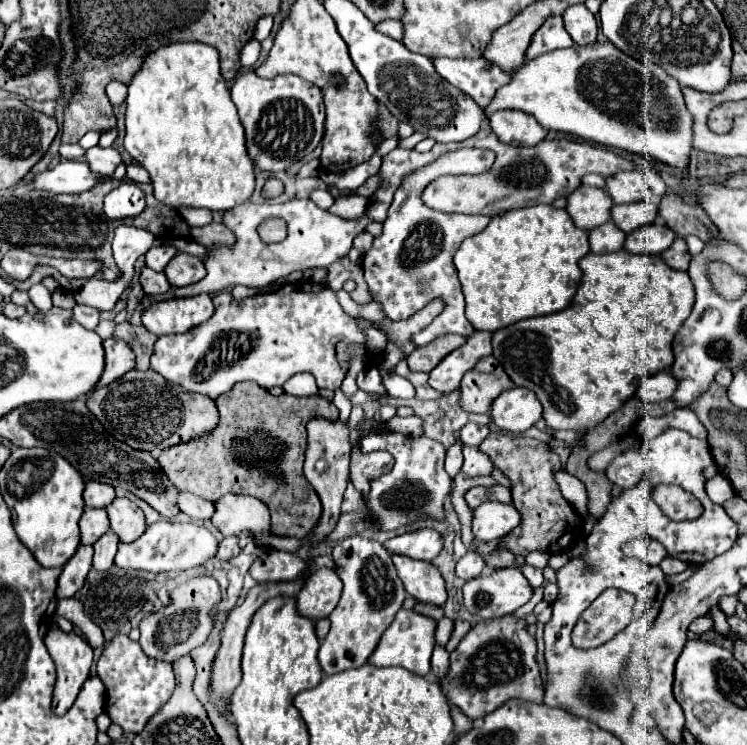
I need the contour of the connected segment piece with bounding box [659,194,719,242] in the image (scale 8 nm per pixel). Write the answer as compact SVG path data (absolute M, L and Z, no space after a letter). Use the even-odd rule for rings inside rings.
M679 194L663 196L659 204L659 216L663 216L667 226L673 232L677 232L677 236L683 236L683 238L689 234L695 234L703 242L707 242L715 238L719 232L699 204L687 206Z

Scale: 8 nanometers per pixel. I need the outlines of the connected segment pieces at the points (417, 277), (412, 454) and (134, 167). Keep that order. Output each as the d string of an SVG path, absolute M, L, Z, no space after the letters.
M457 148L435 162L407 174L401 186L395 192L393 204L389 208L389 216L383 224L383 234L375 238L371 250L363 256L365 282L369 284L369 294L375 302L381 304L383 314L391 320L405 320L413 316L417 310L427 306L433 298L443 298L447 308L419 334L411 336L417 346L427 346L433 338L443 334L461 334L471 336L475 330L471 322L465 318L465 300L461 292L461 284L457 280L457 270L453 264L453 254L461 246L461 242L469 236L475 236L489 224L489 216L463 216L463 214L443 214L429 210L421 202L423 188L429 180L439 178L443 174L481 174L491 168L495 154L485 148Z
M385 432L385 434L369 434L361 438L359 448L361 452L387 450L395 458L395 466L387 476L371 480L371 492L365 500L367 510L375 516L377 530L393 530L425 514L431 518L439 518L439 520L443 518L445 498L449 498L451 486L453 486L451 476L443 468L443 460L445 460L443 444L429 440L425 436L407 438L397 432Z
M129 164L127 166L127 178L131 180L131 182L135 182L135 184L149 184L151 180L149 180L149 174L147 174L147 170L143 168L143 166L139 166L139 164Z

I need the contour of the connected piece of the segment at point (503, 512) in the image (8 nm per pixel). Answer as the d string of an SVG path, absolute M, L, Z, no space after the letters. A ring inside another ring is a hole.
M485 502L473 510L473 536L477 540L497 540L507 536L521 522L521 514L513 504Z

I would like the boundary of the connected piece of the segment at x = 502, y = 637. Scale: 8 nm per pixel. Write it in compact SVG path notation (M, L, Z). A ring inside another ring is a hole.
M513 616L477 624L451 654L449 674L441 682L443 692L473 720L491 714L513 698L543 704L543 682L535 652L535 638L527 634L525 622L517 622Z

